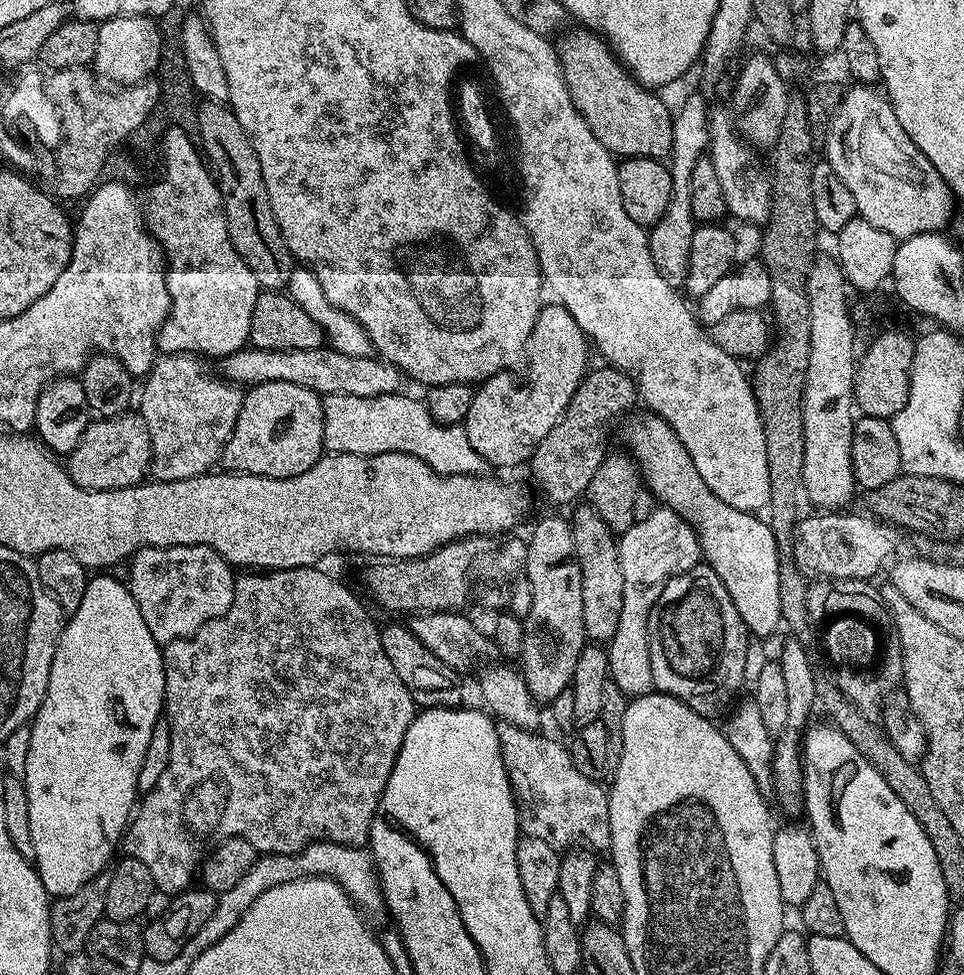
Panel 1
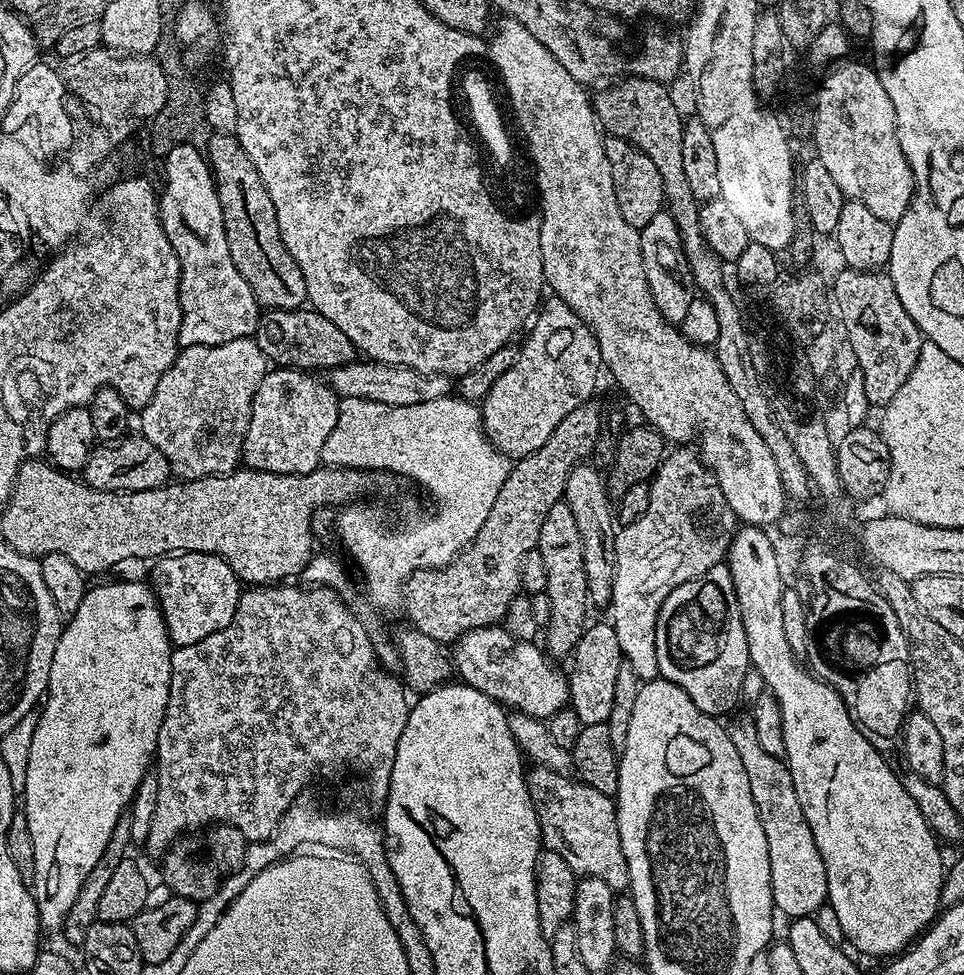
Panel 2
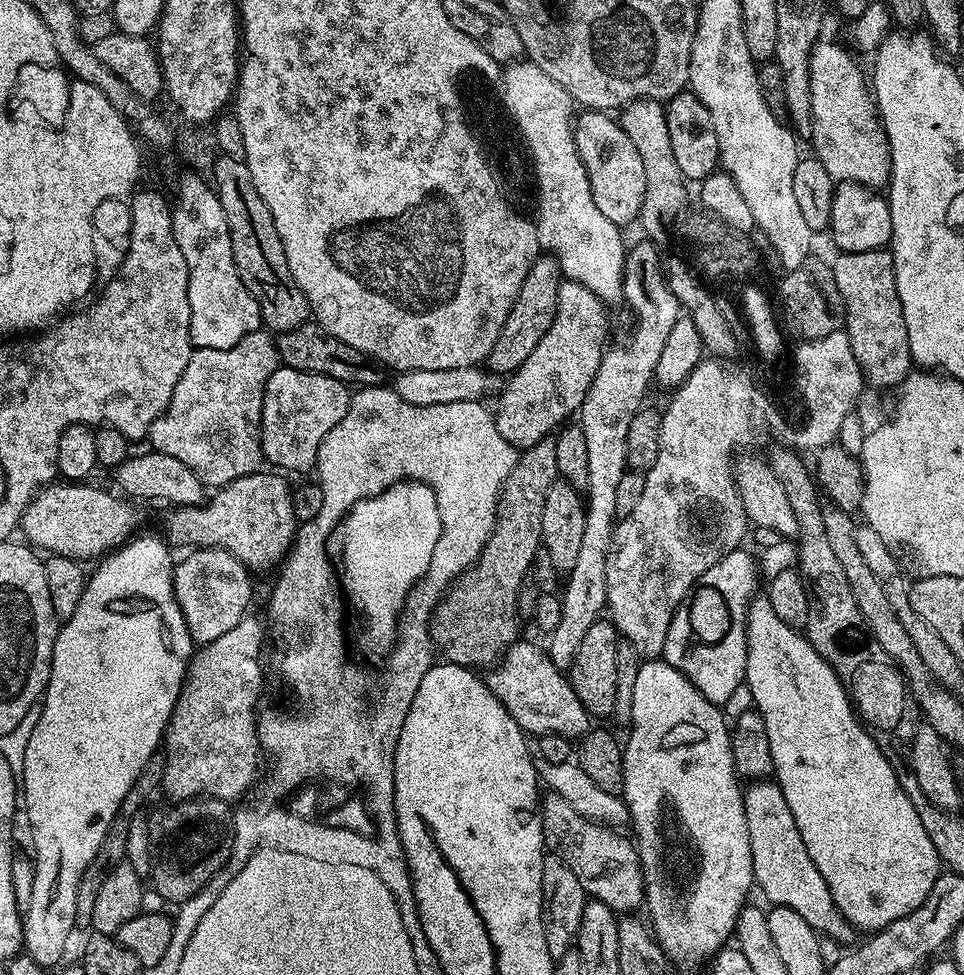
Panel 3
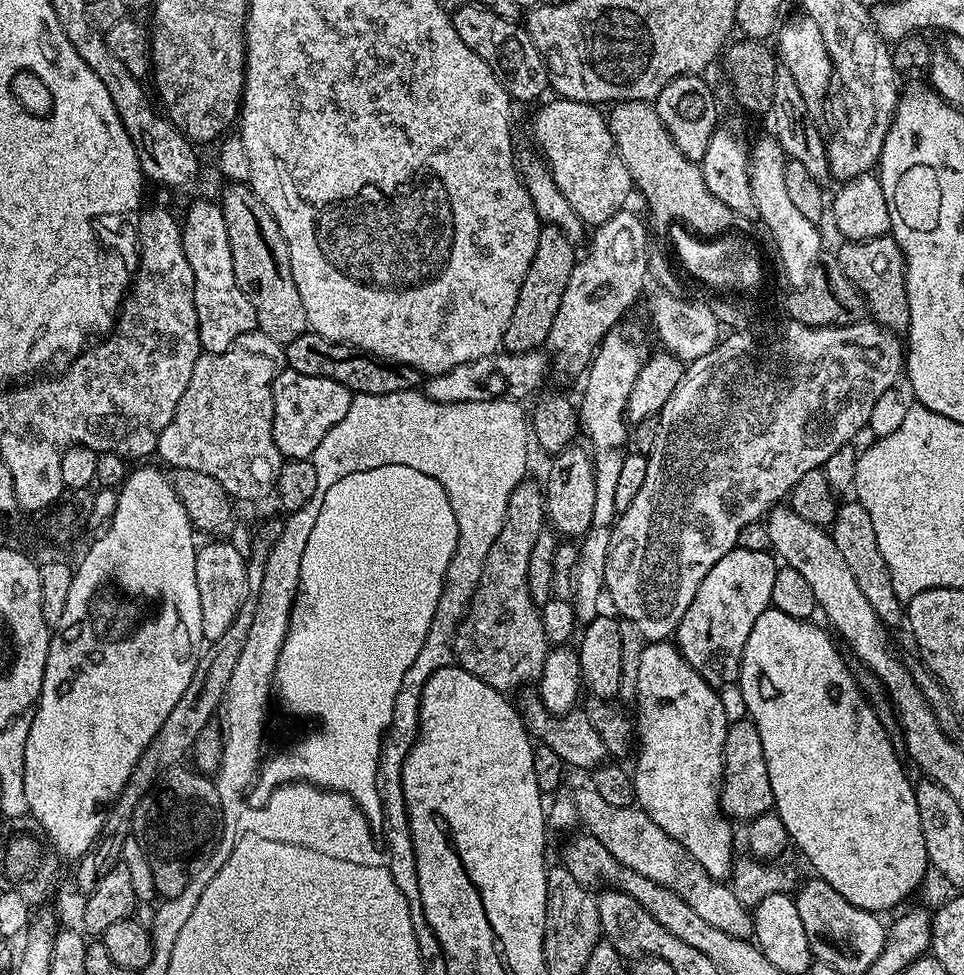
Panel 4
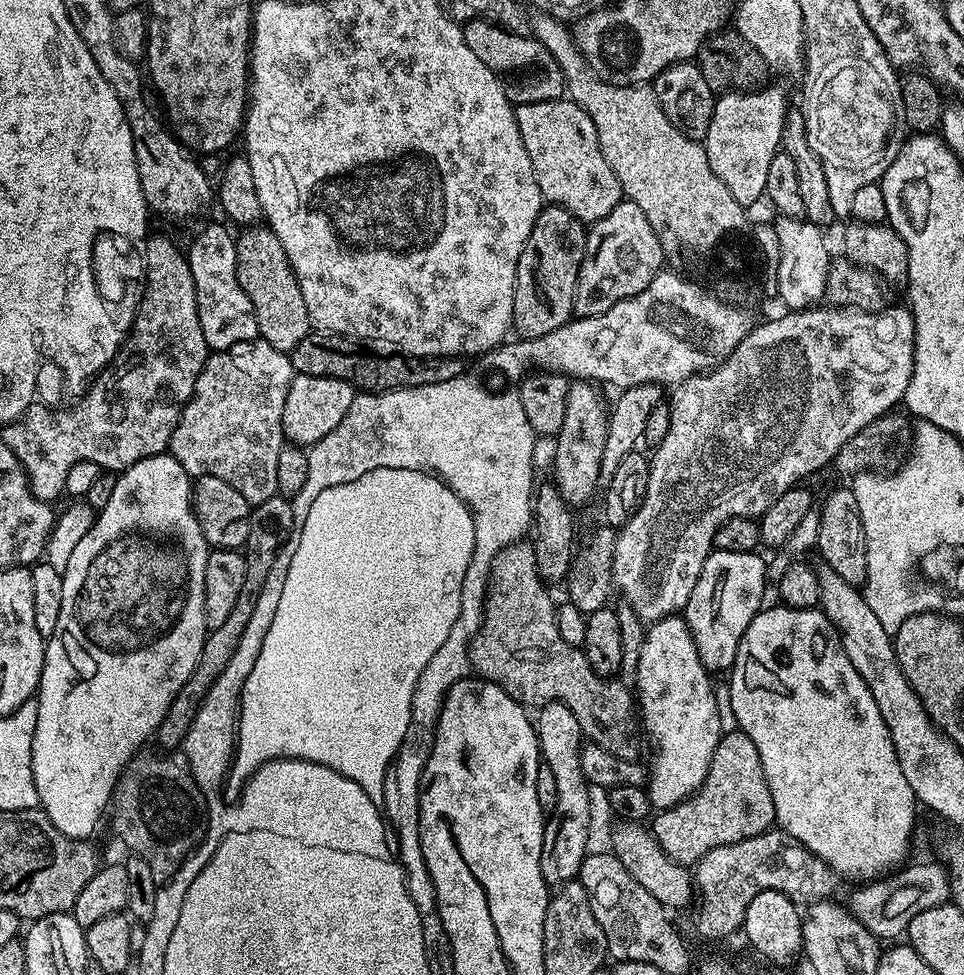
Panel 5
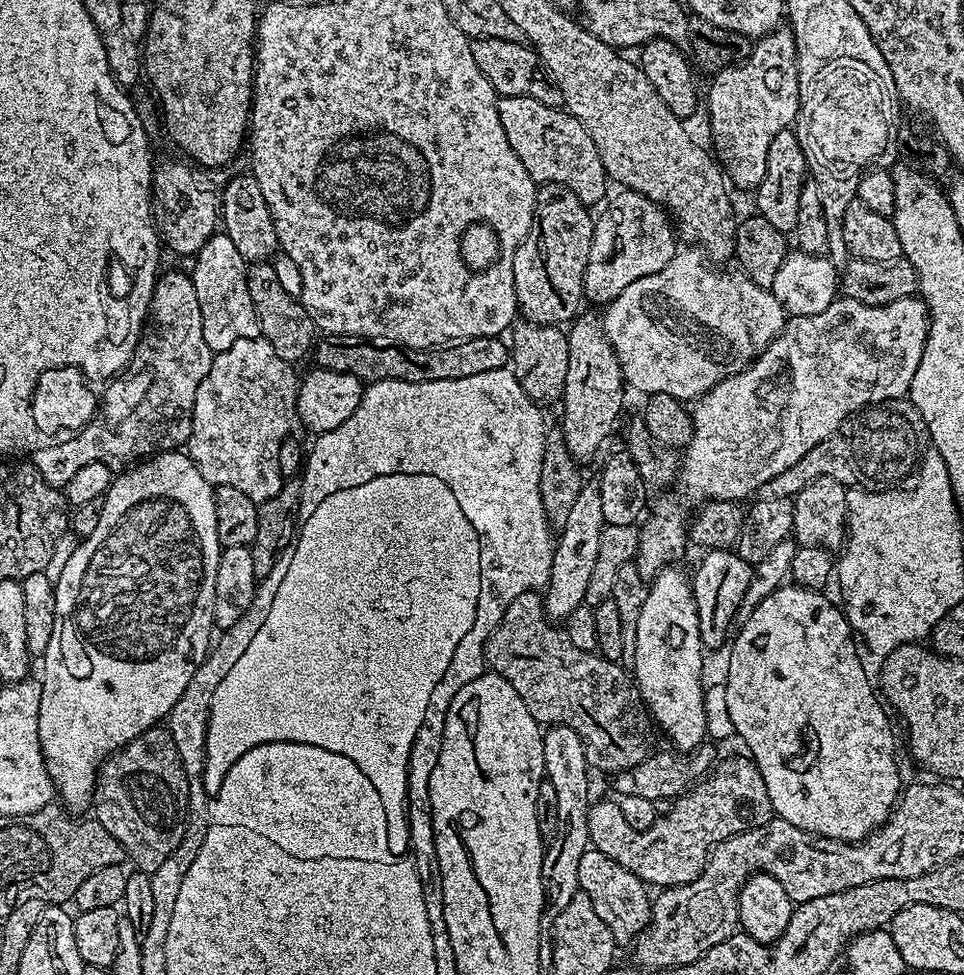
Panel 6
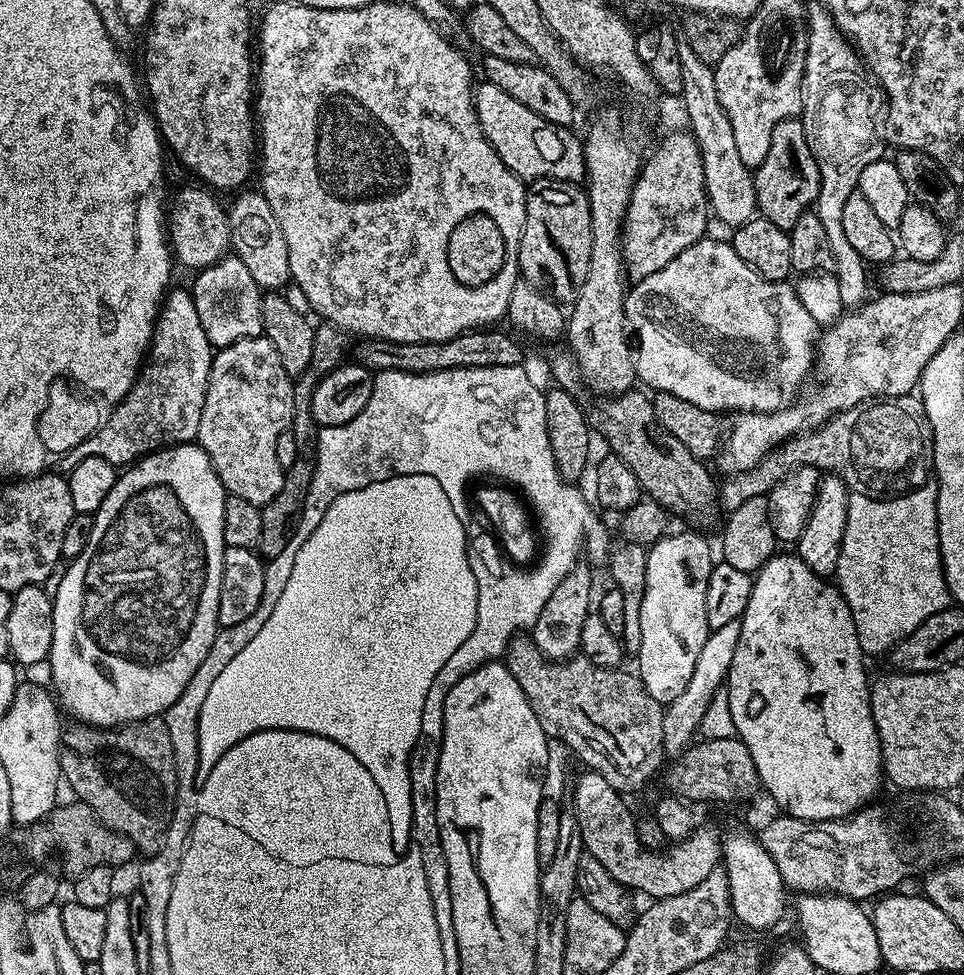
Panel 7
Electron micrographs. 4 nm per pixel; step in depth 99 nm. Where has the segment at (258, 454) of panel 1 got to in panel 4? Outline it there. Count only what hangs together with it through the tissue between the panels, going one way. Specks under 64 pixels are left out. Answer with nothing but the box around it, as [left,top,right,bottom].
[272,367,353,460]

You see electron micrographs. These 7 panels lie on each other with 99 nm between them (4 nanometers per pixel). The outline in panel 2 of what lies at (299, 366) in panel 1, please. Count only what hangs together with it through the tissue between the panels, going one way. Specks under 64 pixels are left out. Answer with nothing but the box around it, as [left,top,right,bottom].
[326,358,454,406]

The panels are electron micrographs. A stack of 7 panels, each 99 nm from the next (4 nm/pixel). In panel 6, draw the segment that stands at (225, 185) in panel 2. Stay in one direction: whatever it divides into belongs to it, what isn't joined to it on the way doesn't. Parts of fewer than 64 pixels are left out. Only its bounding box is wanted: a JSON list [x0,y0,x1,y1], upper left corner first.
[248,262,318,365]

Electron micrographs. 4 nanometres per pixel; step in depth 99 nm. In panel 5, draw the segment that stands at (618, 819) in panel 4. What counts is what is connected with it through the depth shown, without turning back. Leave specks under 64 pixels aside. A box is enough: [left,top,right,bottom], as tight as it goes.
[610,822,694,909]

